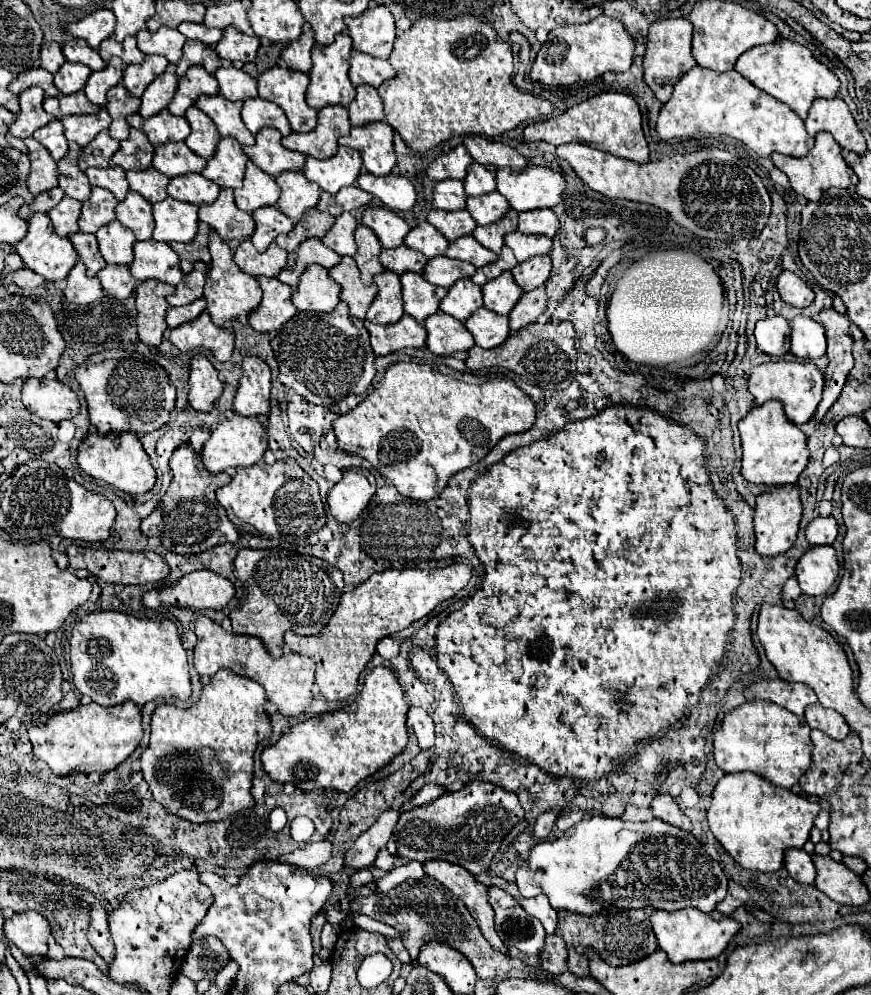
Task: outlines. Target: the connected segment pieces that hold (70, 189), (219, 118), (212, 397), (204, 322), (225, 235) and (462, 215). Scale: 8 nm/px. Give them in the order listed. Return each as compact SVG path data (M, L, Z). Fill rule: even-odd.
M69 143L67 155L57 163L59 165L59 187L65 191L65 195L87 201L91 197L91 185L85 173L77 167L77 159L81 155L81 147L77 143Z
M215 95L201 97L195 105L213 119L221 137L233 137L241 145L253 145L255 137L245 129L245 123L241 121L243 101L225 101L225 97Z
M195 355L189 375L189 405L197 411L207 413L213 409L221 393L223 383L217 377L217 369L209 363L205 355Z
M201 313L195 321L179 325L171 331L171 343L179 347L179 351L193 351L193 349L207 349L217 361L229 361L233 353L233 331L221 329L213 325L209 313Z
M221 189L221 195L213 205L199 207L199 219L211 225L219 237L229 243L233 239L247 239L255 231L255 221L249 213L243 213L235 201L231 189Z
M467 209L463 211L431 211L427 221L437 227L437 231L441 231L449 241L455 241L459 237L471 235L473 229L477 227L477 223L473 221L473 217L469 215Z

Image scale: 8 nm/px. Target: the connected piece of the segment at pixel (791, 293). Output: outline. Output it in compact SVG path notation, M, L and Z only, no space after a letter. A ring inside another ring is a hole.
M783 271L777 279L777 289L779 295L785 303L793 305L793 307L807 307L811 305L811 301L815 299L815 293L807 287L807 283L803 279L799 279L795 273L791 271Z

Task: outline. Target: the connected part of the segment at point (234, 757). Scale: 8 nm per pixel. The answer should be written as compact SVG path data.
M221 669L211 679L211 683L203 687L197 705L189 709L179 709L175 705L159 705L151 717L151 743L141 753L141 773L155 797L153 801L159 801L173 815L189 823L225 821L233 813L253 809L253 753L259 745L259 737L263 737L263 741L271 737L271 723L265 711L265 703L267 697L261 685L245 681L245 677L239 677L229 669Z

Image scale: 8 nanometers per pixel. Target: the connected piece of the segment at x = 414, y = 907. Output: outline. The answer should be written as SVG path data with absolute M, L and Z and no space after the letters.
M429 875L421 879L407 879L387 893L371 893L369 897L355 897L351 901L351 911L357 911L357 903L359 903L359 913L397 929L413 963L425 943L439 941L463 953L473 963L481 979L493 979L499 973L507 973L509 969L515 969L515 967L525 969L525 971L535 969L535 967L523 965L519 959L513 959L509 955L505 957L499 951L495 951L491 945L487 945L485 937L477 929L477 923L473 921L465 903L463 901L459 903L459 899L449 889L445 889L437 879Z

